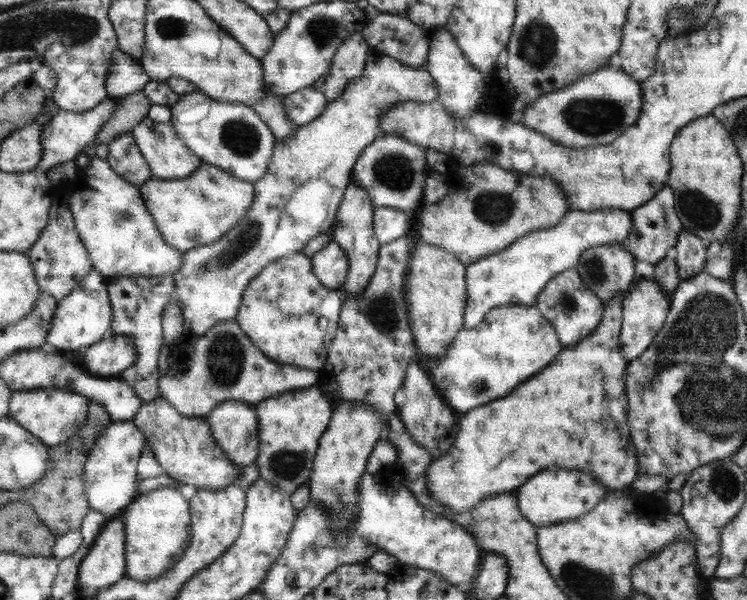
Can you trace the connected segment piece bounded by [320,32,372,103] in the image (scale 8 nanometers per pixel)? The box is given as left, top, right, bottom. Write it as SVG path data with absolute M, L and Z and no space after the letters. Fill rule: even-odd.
M361 32L352 33L342 41L336 49L326 81L320 88L328 103L344 94L348 82L362 76L362 70L366 68L367 51L372 51L372 48L366 44Z

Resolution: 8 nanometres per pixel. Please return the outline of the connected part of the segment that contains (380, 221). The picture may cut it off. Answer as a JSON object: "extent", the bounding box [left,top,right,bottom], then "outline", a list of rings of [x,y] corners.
{"extent":[373,207,413,245],"outline":[[[378,207],[373,210],[373,230],[379,245],[405,237],[413,217],[404,211]]]}

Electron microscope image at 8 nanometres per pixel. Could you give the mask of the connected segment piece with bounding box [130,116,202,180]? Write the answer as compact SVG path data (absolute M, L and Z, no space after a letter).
M146 116L134 126L130 133L156 179L178 180L186 178L202 164L198 155L194 154L182 142L170 123L154 122Z

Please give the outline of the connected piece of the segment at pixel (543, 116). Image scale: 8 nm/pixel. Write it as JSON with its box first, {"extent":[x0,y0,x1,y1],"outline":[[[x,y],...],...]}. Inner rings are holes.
{"extent":[522,65,642,148],"outline":[[[607,65],[586,73],[560,90],[540,95],[532,104],[525,106],[522,124],[562,146],[586,148],[614,142],[626,127],[634,125],[640,109],[642,88],[639,81]]]}

